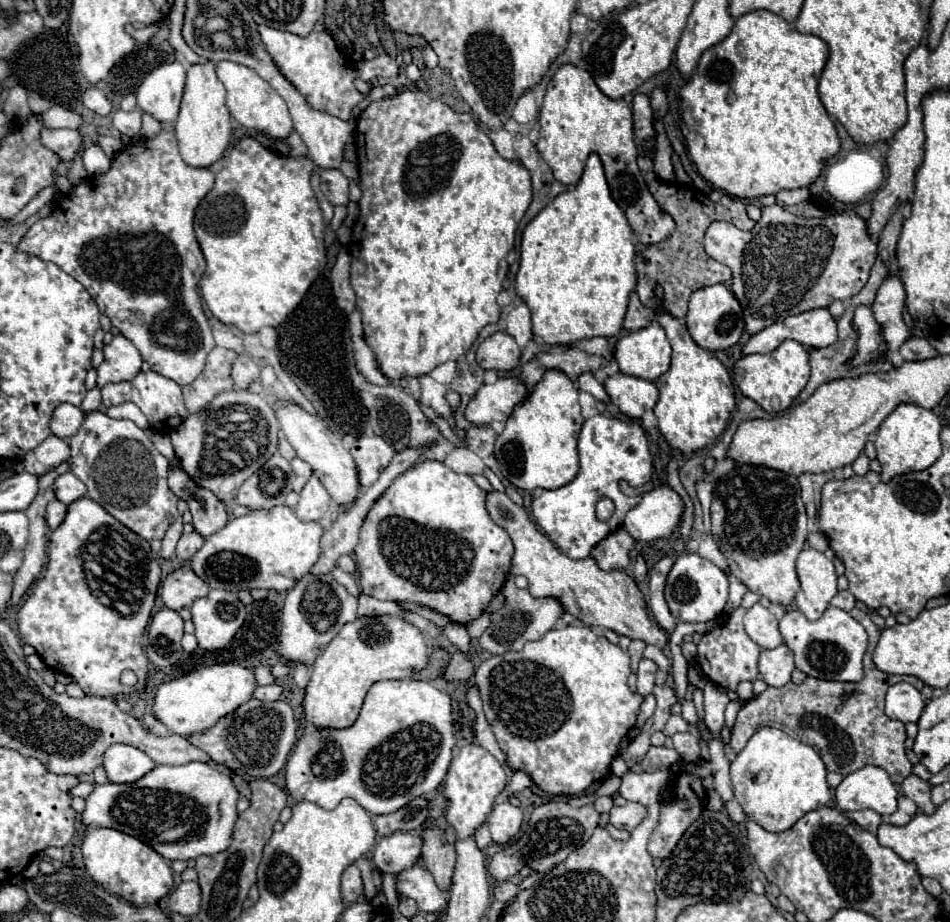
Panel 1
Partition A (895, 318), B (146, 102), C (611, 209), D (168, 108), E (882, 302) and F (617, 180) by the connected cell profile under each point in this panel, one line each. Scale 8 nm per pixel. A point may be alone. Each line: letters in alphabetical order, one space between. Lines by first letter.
A E
B D
C
F

